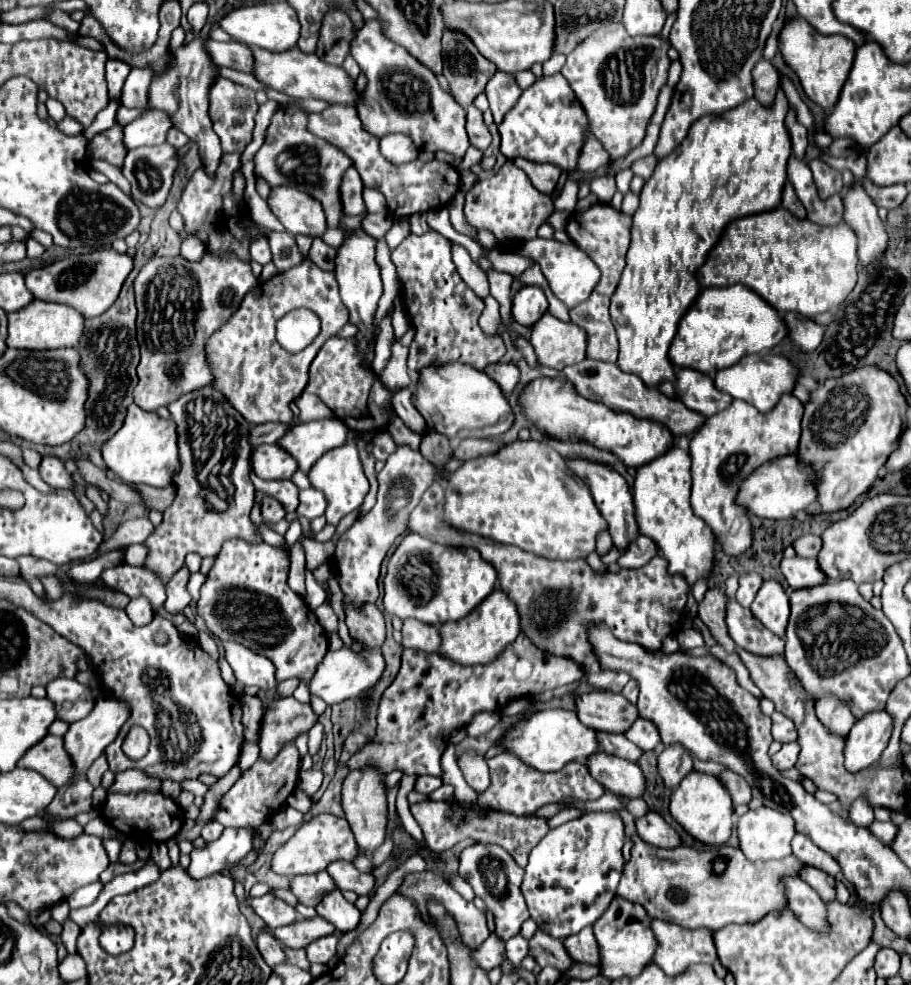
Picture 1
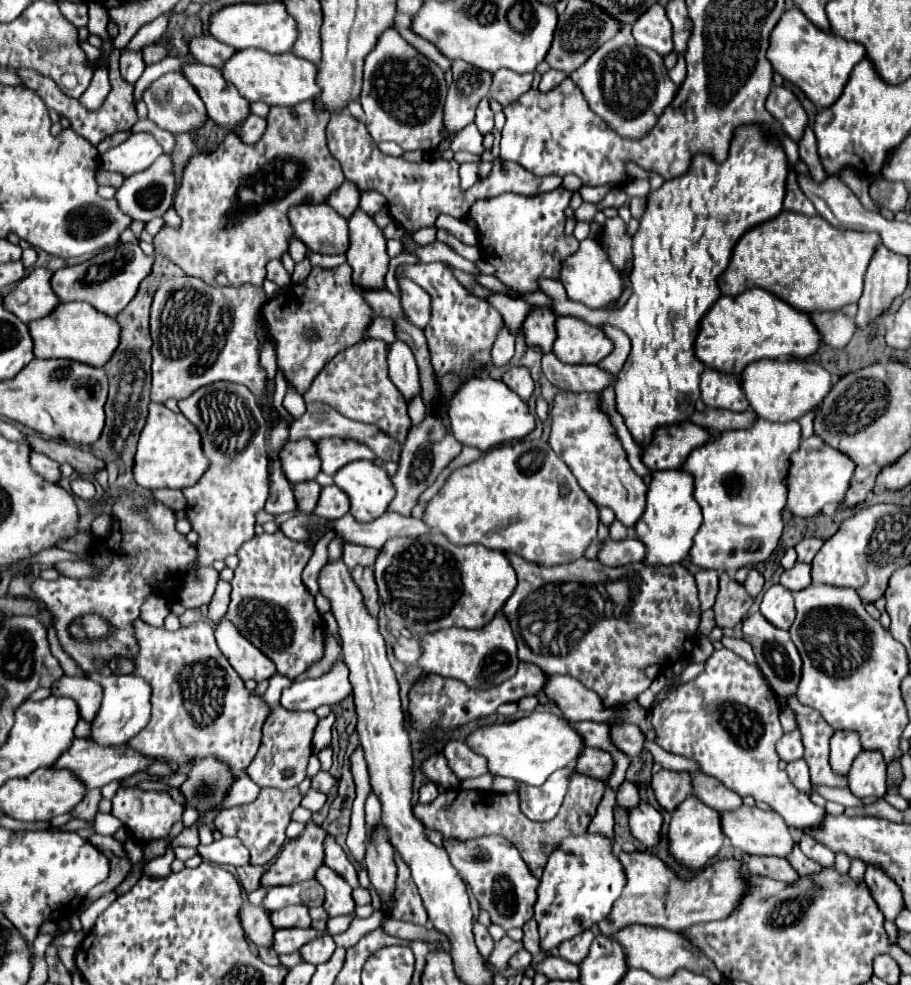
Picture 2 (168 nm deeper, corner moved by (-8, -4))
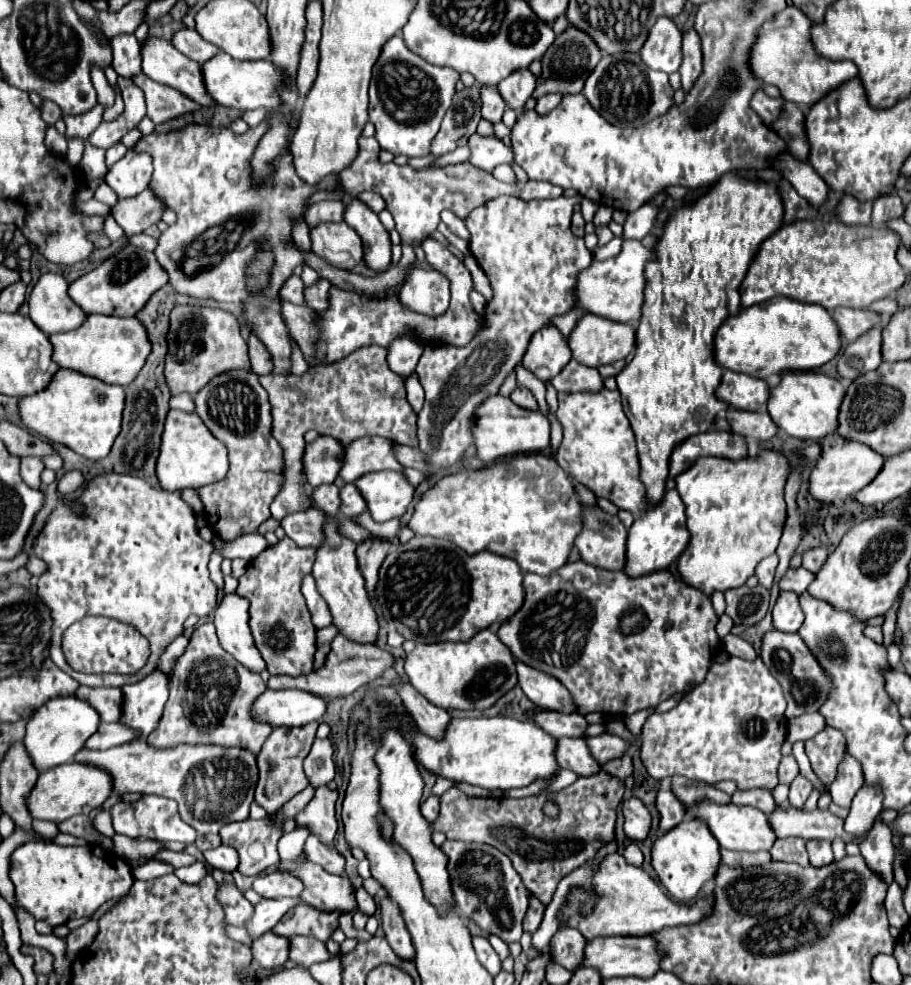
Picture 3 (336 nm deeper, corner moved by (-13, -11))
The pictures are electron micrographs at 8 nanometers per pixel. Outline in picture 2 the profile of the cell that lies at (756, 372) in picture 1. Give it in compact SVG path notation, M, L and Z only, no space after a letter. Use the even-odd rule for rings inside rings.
M758 360L740 374L742 390L752 410L770 422L798 420L808 410L820 406L830 390L830 374L808 360Z

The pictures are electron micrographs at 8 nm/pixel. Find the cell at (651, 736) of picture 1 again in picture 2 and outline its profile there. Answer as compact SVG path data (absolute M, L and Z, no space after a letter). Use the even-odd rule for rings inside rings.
M622 724L622 726L614 726L612 728L612 738L614 744L624 750L626 754L630 754L630 758L638 756L644 750L644 732L634 726L634 724Z

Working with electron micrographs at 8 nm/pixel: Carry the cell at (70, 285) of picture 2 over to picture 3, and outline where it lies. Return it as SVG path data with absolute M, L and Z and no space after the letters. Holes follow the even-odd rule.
M127 245L117 255L109 257L91 273L79 277L71 283L69 293L71 299L85 311L85 313L101 313L101 315L115 315L115 317L135 317L149 297L169 283L167 271L157 261L155 253L143 251L139 247Z

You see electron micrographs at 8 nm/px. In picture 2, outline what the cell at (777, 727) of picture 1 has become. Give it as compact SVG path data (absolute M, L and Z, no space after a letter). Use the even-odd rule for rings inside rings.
M792 730L778 740L778 756L782 760L786 760L786 762L798 760L798 758L802 758L802 754L804 754L804 744L802 744L800 730Z

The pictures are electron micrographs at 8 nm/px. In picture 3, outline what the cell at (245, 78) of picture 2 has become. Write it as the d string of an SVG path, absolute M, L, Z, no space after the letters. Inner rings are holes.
M219 51L215 57L201 65L201 75L207 93L219 105L241 111L257 107L271 111L279 107L277 87L283 83L283 71L271 65L271 61L235 61L233 57L227 57L227 53Z

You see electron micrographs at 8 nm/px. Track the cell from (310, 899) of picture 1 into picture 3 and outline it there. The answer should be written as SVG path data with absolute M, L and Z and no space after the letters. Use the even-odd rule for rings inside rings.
M263 899L257 905L253 905L253 915L251 919L245 923L247 933L251 935L251 939L271 931L275 927L275 923L279 923L279 919L283 917L283 913L287 913L287 909L291 909L291 905L299 905L299 899Z

